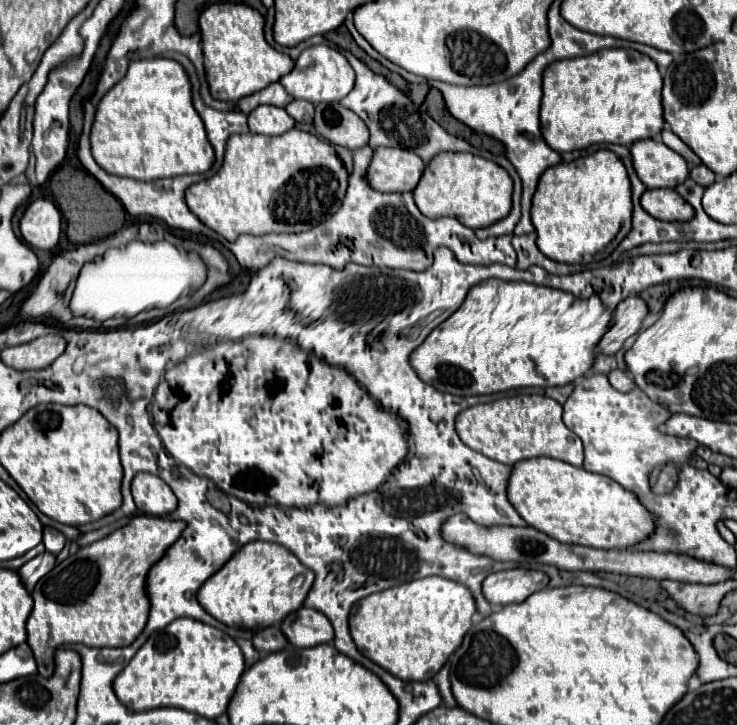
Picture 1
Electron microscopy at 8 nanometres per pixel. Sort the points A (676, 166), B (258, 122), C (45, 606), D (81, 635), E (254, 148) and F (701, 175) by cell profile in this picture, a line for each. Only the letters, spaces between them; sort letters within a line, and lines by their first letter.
A
B
C D
E
F

